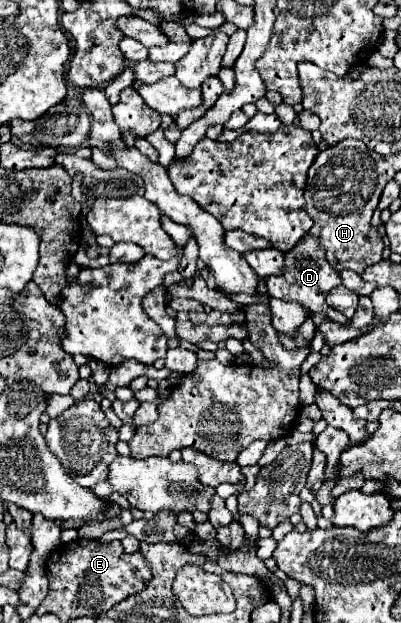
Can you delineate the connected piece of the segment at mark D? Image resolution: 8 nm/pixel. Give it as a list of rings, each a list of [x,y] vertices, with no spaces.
[[[306,234],[292,250],[288,250],[284,254],[284,270],[280,276],[268,276],[266,278],[266,288],[268,288],[268,294],[272,298],[296,300],[296,302],[304,304],[312,314],[324,312],[330,320],[334,320],[338,324],[348,324],[348,320],[336,308],[328,306],[328,302],[326,302],[326,296],[332,290],[332,286],[340,286],[340,284],[342,284],[340,274],[332,266],[328,266],[326,250],[324,250],[320,238],[314,234]]]

